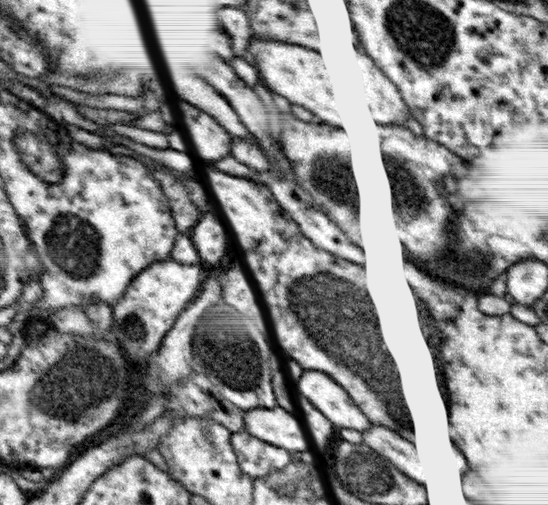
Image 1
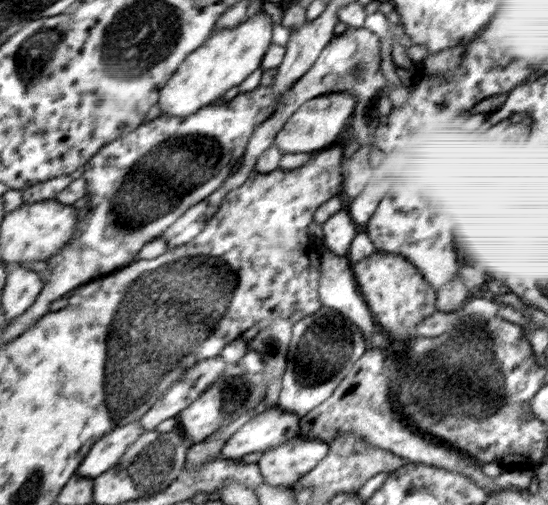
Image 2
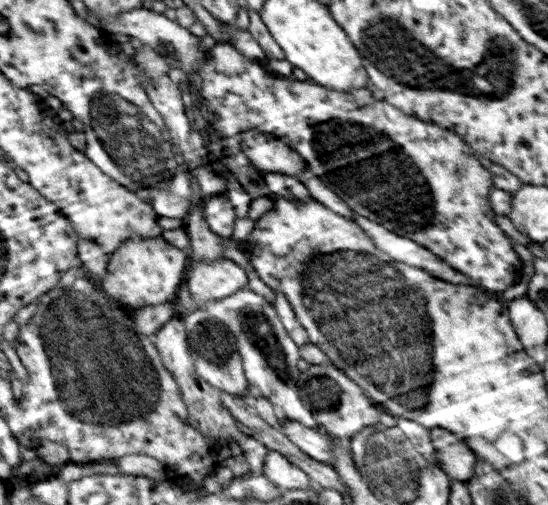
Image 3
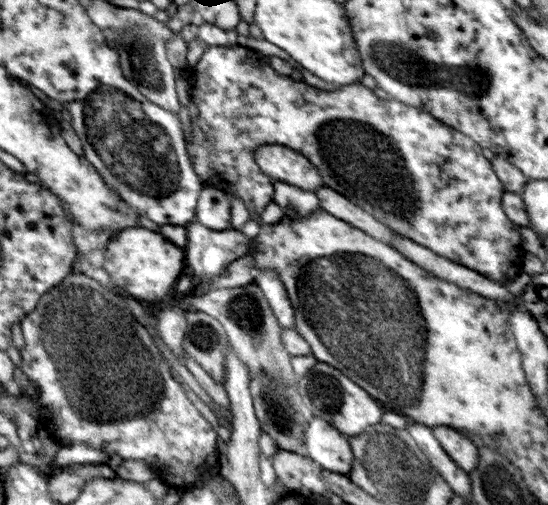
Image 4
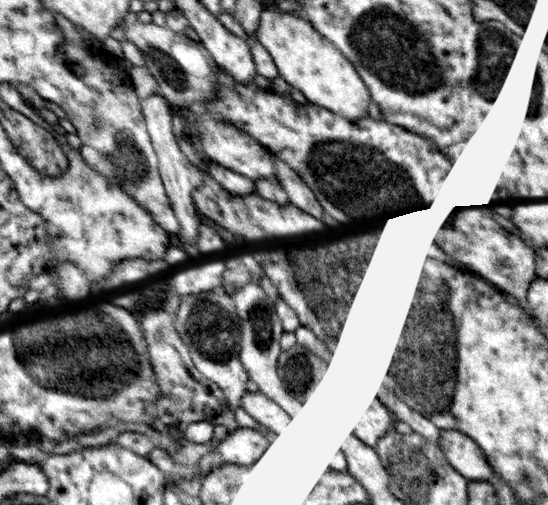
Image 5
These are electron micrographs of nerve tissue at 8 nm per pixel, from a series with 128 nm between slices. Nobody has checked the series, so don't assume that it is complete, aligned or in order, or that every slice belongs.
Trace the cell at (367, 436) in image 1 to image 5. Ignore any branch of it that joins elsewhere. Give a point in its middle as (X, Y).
(460, 451)

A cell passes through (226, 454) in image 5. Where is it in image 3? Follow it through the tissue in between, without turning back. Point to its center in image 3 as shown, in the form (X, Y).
(278, 470)

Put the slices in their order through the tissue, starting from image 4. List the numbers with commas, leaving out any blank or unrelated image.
4, 3, 5, 2, 1

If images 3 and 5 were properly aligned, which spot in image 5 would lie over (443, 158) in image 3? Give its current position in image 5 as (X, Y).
(430, 165)

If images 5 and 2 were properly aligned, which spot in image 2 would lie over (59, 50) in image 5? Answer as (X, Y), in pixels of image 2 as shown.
(466, 56)

